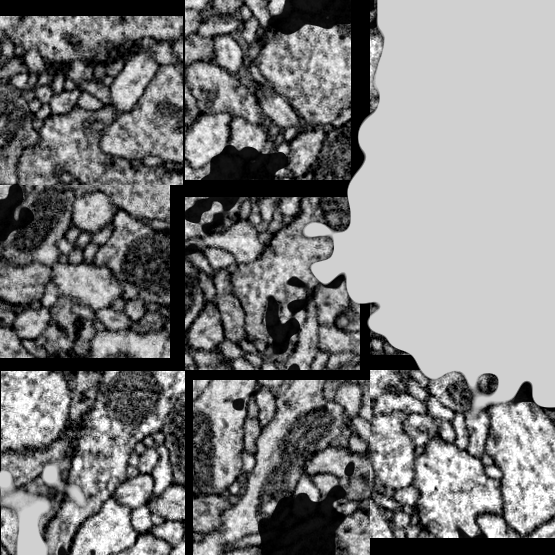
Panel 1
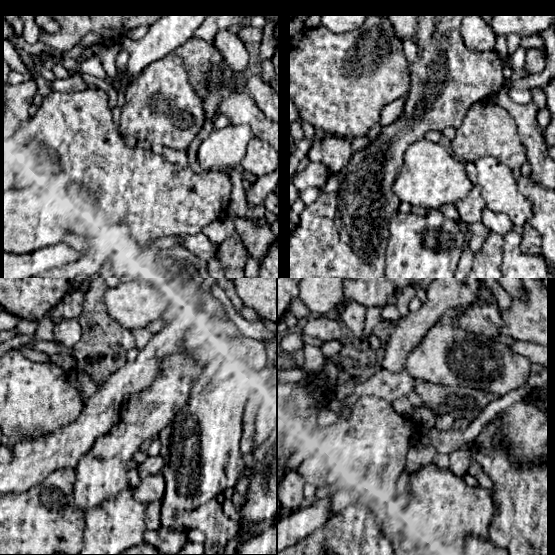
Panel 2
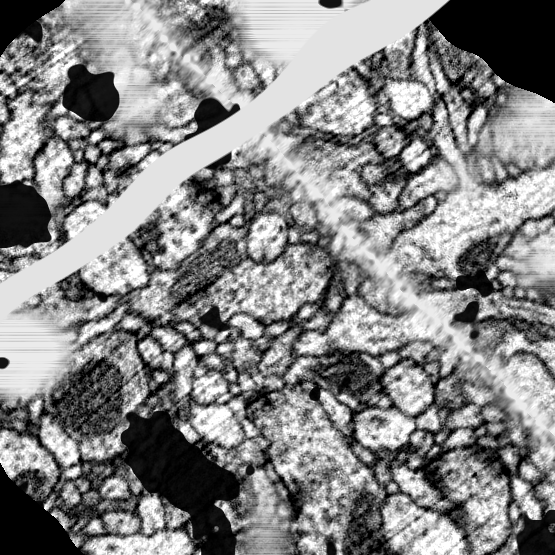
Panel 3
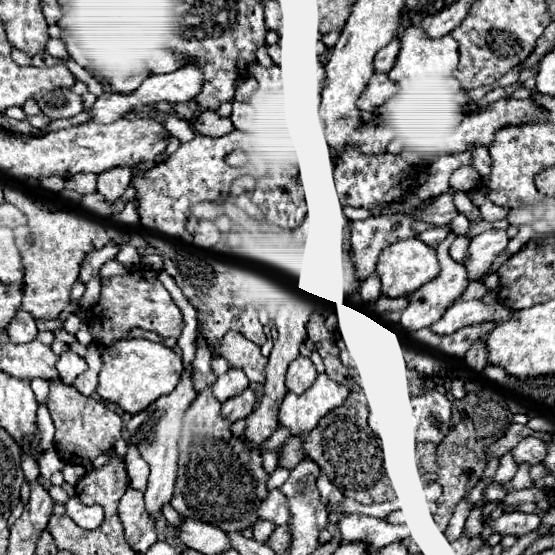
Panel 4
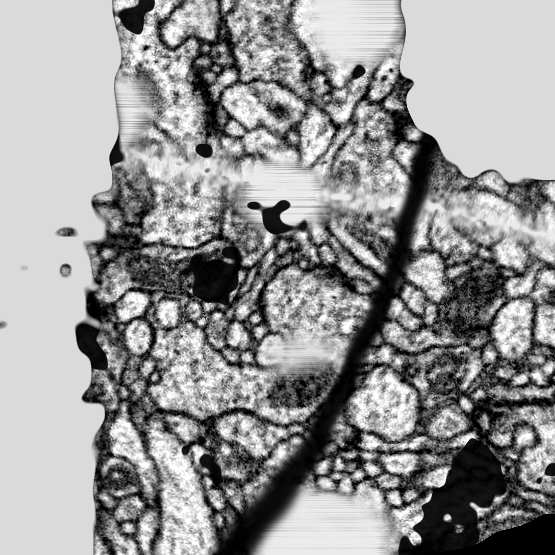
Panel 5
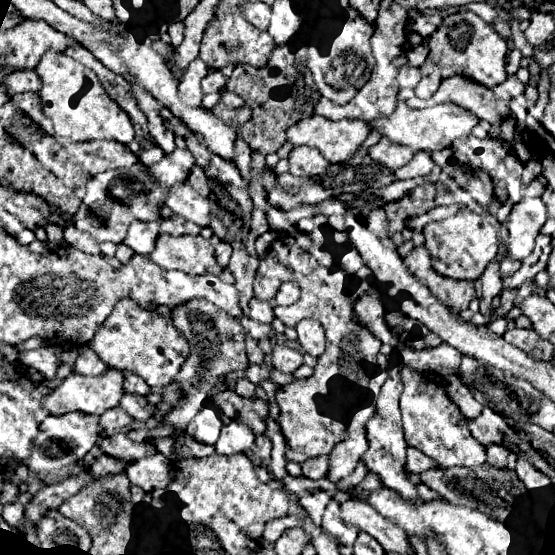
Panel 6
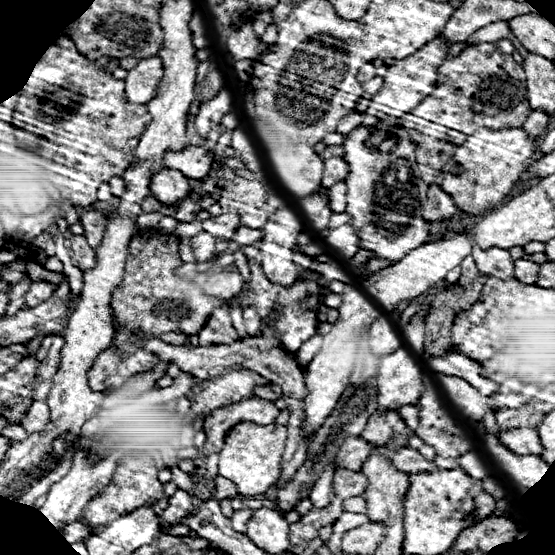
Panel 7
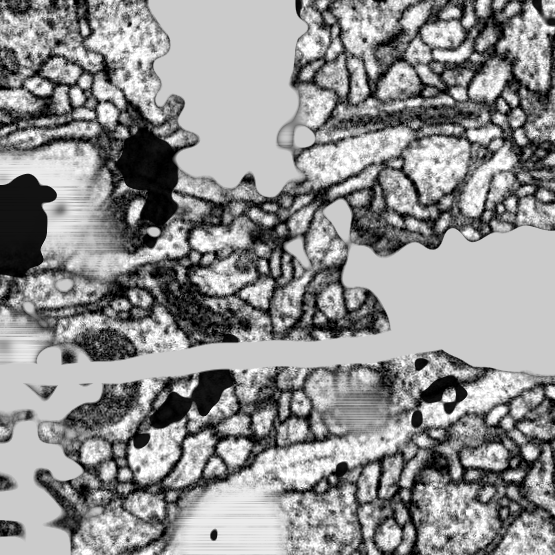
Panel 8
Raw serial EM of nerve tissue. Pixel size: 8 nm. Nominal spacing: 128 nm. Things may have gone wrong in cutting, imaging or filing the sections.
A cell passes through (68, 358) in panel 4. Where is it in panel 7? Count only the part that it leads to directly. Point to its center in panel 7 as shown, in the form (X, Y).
(268, 530)

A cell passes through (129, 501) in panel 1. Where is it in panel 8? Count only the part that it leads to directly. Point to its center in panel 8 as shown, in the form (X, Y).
(236, 452)

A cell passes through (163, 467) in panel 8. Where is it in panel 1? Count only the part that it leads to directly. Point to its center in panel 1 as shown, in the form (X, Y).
(109, 532)

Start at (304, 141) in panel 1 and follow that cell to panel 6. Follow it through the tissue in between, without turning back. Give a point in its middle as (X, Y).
(390, 154)

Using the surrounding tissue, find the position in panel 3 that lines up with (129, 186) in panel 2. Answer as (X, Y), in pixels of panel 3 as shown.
(323, 470)

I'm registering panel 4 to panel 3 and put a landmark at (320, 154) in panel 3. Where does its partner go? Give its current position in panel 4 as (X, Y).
(176, 179)

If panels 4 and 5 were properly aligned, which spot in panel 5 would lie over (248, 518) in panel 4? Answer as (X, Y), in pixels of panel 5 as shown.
(507, 269)

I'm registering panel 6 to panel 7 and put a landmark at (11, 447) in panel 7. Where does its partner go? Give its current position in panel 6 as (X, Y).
(531, 480)

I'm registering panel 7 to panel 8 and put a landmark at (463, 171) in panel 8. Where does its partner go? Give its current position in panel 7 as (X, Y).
(227, 470)

